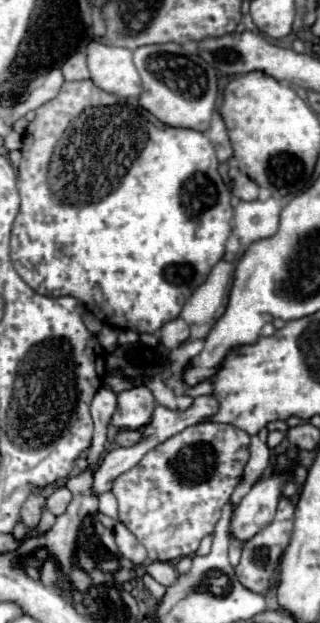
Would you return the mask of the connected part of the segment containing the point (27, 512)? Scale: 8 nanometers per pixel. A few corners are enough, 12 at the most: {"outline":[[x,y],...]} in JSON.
{"outline":[[31,494],[21,508],[21,520],[35,526],[45,504],[43,496]]}

